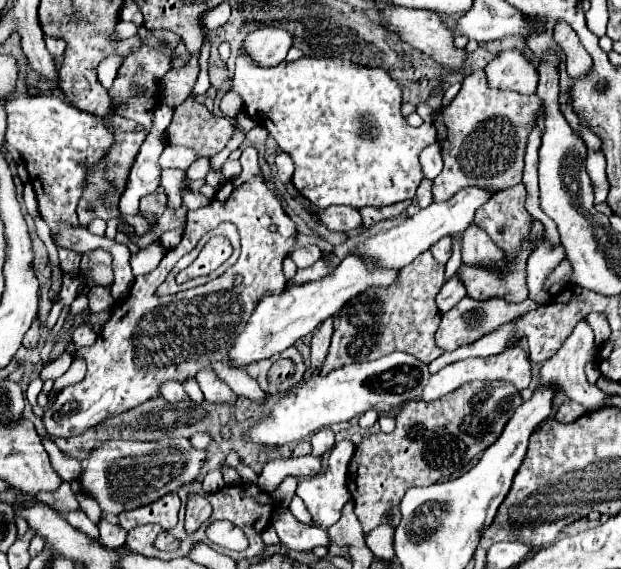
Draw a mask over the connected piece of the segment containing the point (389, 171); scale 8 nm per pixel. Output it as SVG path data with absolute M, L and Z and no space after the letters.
M242 52L236 60L236 72L234 72L234 78L232 78L232 90L236 94L242 96L244 100L244 106L246 106L246 112L252 120L264 124L264 128L268 130L270 136L276 138L278 146L282 152L288 152L292 162L294 162L294 176L292 176L292 184L296 186L296 190L306 198L310 200L310 204L318 206L320 210L332 206L332 204L348 204L348 206L354 206L354 208L364 208L364 206L374 206L374 208L382 208L382 206L388 206L388 204L396 204L396 202L402 202L402 200L410 200L416 196L416 188L418 188L418 182L422 182L424 174L422 174L422 168L420 168L420 162L418 162L418 154L436 142L436 128L434 124L424 124L420 128L412 128L406 118L402 116L400 112L400 106L402 106L402 90L398 86L396 80L392 80L382 68L368 68L368 66L360 66L360 64L354 64L354 62L348 62L348 60L340 60L340 58L298 58L294 62L282 62L274 68L262 68L258 66L256 62L250 62L250 58Z

